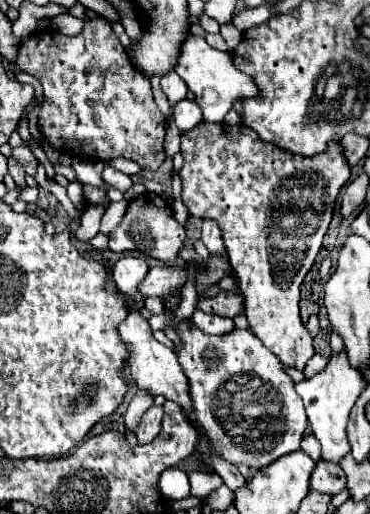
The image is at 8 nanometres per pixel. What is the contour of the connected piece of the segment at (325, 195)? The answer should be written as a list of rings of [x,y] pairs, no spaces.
[[[200,123],[196,129],[182,135],[180,151],[184,155],[184,167],[180,169],[182,199],[190,215],[216,219],[220,225],[230,265],[244,295],[244,315],[252,333],[282,361],[282,365],[302,371],[306,361],[314,355],[314,347],[312,337],[300,319],[300,283],[322,247],[322,237],[332,221],[336,197],[342,185],[350,179],[350,165],[344,157],[342,143],[330,141],[326,151],[314,157],[304,157],[262,141],[254,131],[248,131],[248,127],[242,125]]]

